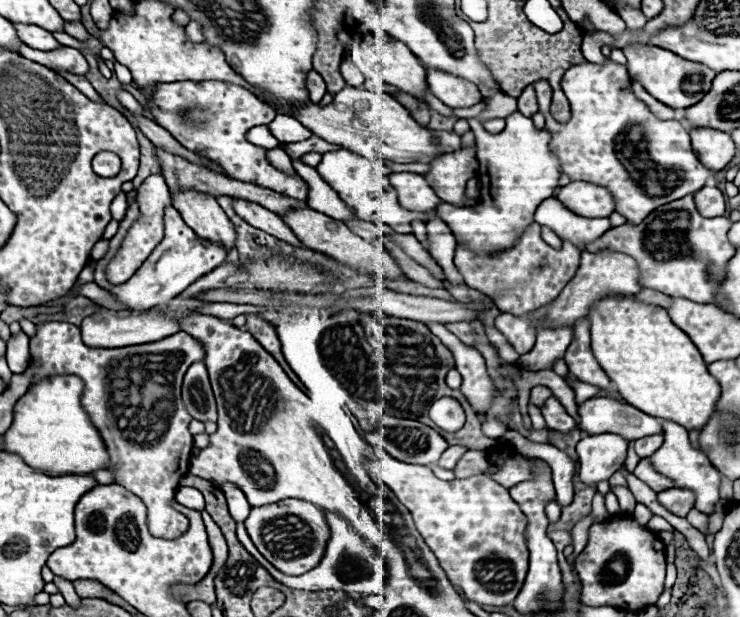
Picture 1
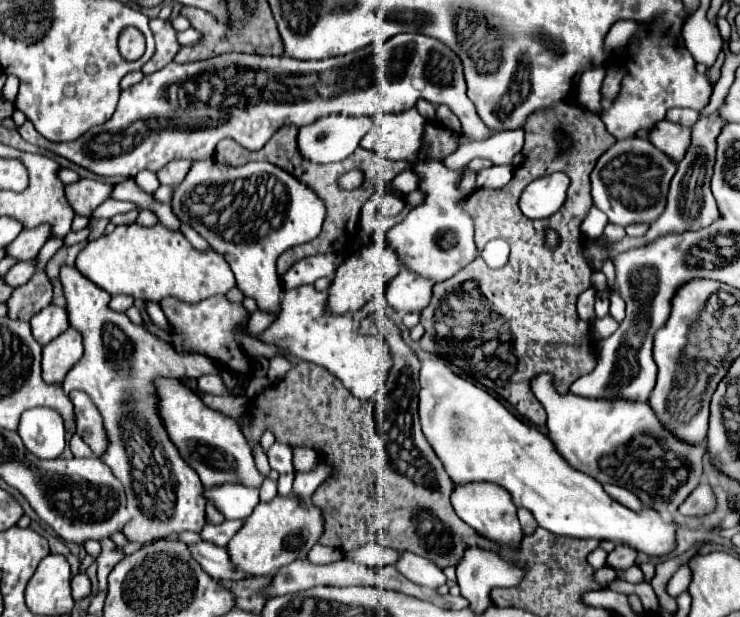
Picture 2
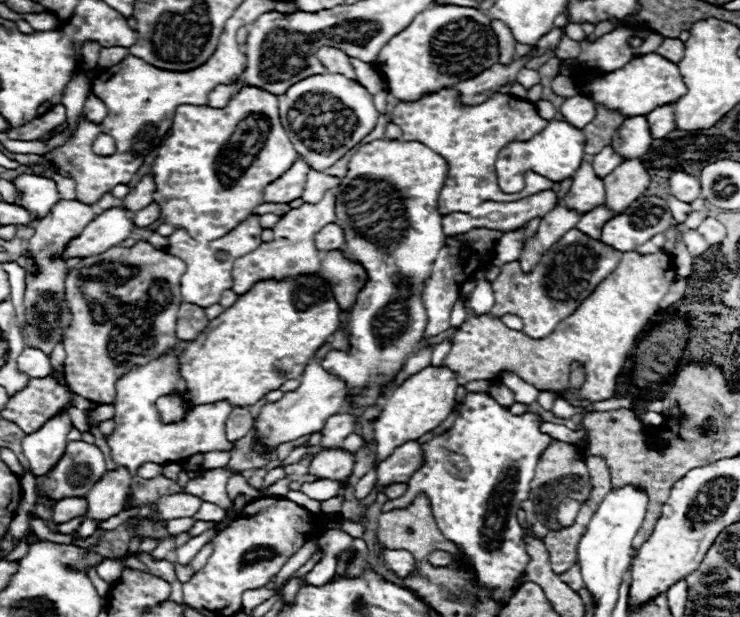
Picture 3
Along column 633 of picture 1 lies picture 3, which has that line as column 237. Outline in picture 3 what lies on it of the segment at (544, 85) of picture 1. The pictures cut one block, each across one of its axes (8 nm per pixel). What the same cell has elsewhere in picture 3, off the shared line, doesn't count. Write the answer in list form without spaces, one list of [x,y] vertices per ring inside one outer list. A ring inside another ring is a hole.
[[[242,86],[238,90],[238,94],[234,94],[228,104],[224,108],[210,108],[210,106],[192,106],[192,104],[182,104],[176,108],[176,114],[174,114],[174,122],[172,122],[172,128],[168,132],[168,136],[164,138],[164,142],[158,146],[158,156],[154,158],[154,164],[152,164],[152,178],[154,178],[154,186],[156,186],[156,192],[154,192],[154,202],[160,206],[160,218],[166,222],[166,224],[174,224],[176,228],[184,228],[192,238],[198,238],[198,240],[216,240],[220,236],[224,236],[226,232],[230,232],[236,224],[240,224],[246,216],[252,214],[252,210],[262,204],[260,196],[264,192],[264,184],[270,184],[272,180],[276,180],[276,176],[282,176],[294,162],[296,162],[296,150],[292,148],[292,142],[288,138],[288,134],[284,132],[282,124],[280,124],[280,116],[278,116],[278,96],[276,94],[270,94],[262,88],[256,88],[256,86]]]

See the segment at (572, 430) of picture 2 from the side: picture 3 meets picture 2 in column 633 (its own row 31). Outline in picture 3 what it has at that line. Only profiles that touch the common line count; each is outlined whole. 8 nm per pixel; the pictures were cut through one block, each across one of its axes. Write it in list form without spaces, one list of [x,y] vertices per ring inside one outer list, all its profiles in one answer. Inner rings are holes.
[[[434,4],[396,34],[372,64],[384,76],[390,94],[398,100],[418,100],[422,94],[468,80],[468,76],[476,76],[496,62],[496,36],[484,12],[454,4]]]

